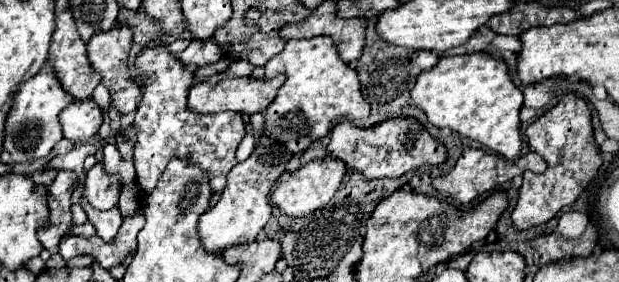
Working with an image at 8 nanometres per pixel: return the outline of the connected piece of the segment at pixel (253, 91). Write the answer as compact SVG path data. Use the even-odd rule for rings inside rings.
M279 75L271 81L253 79L253 77L229 77L223 81L203 81L189 89L187 109L193 113L221 113L221 111L235 111L235 113L259 113L265 111L267 105L275 99L279 87L283 85L285 77Z

